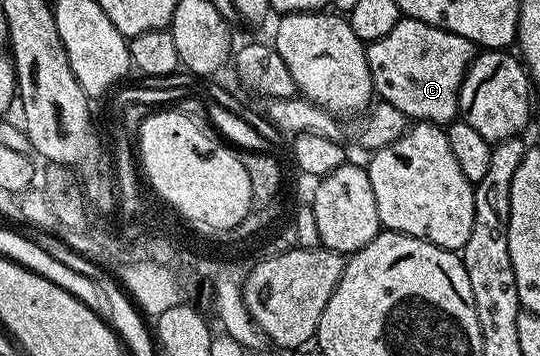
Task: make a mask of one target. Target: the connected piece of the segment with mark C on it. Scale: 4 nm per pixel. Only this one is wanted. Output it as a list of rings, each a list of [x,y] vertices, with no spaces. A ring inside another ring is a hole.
[[[401,16],[390,35],[382,35],[382,39],[367,42],[366,63],[370,67],[372,88],[379,100],[398,107],[398,111],[402,111],[413,122],[431,121],[433,125],[444,127],[457,120],[460,113],[460,88],[477,52],[477,46],[470,39],[462,39],[462,35],[454,35],[413,17]]]

